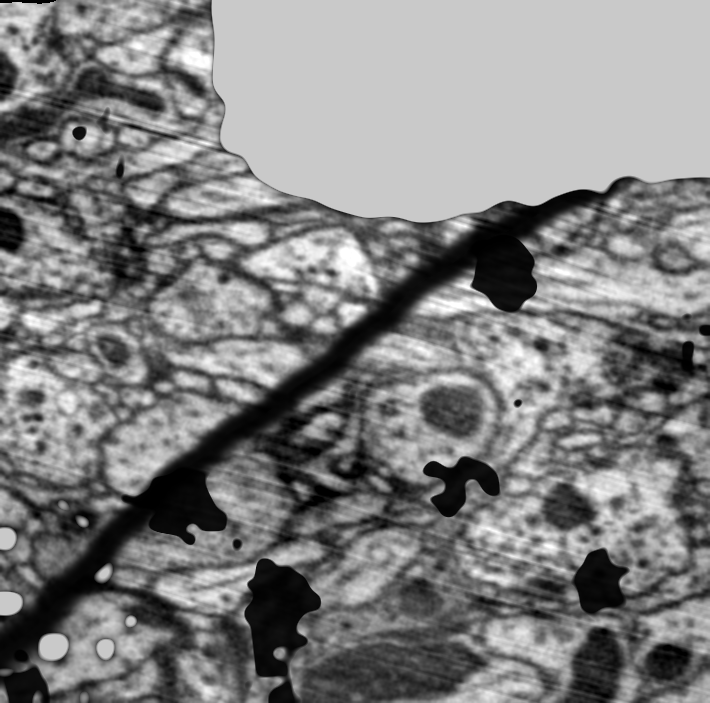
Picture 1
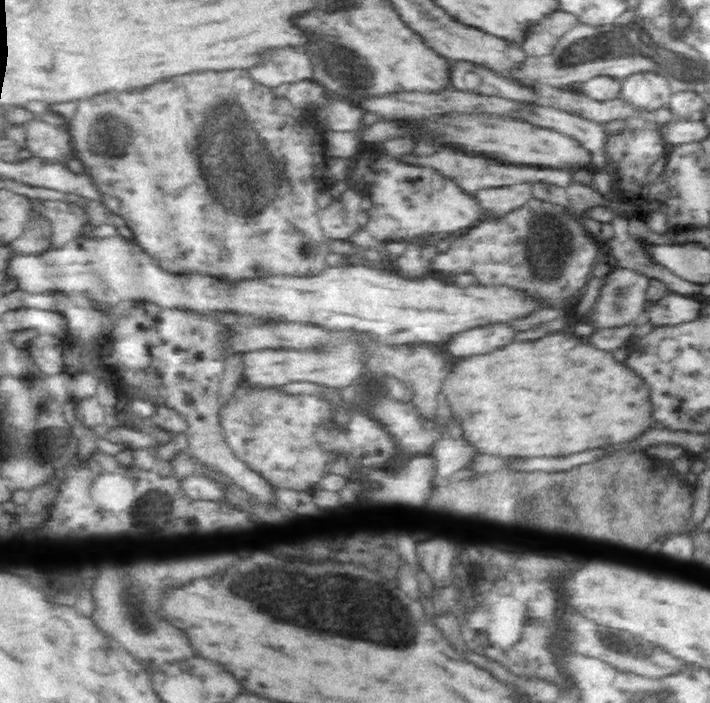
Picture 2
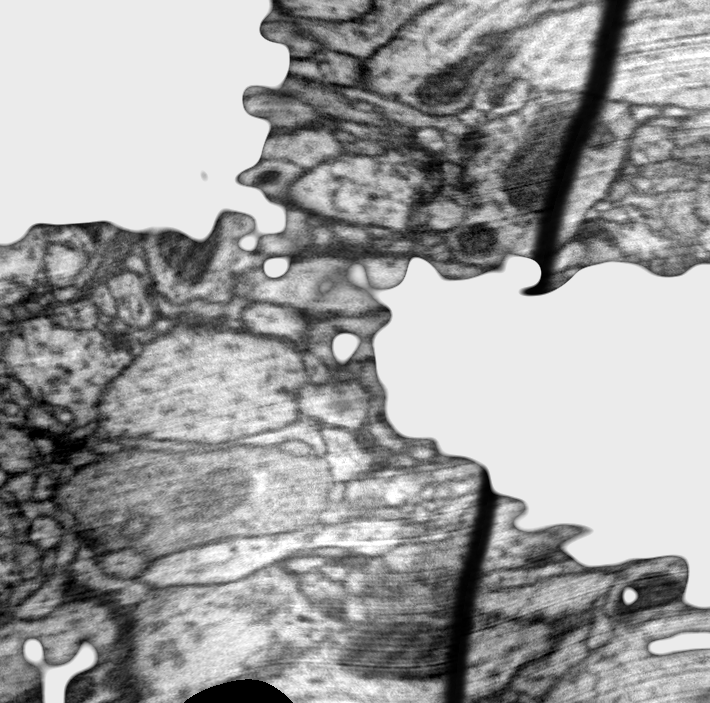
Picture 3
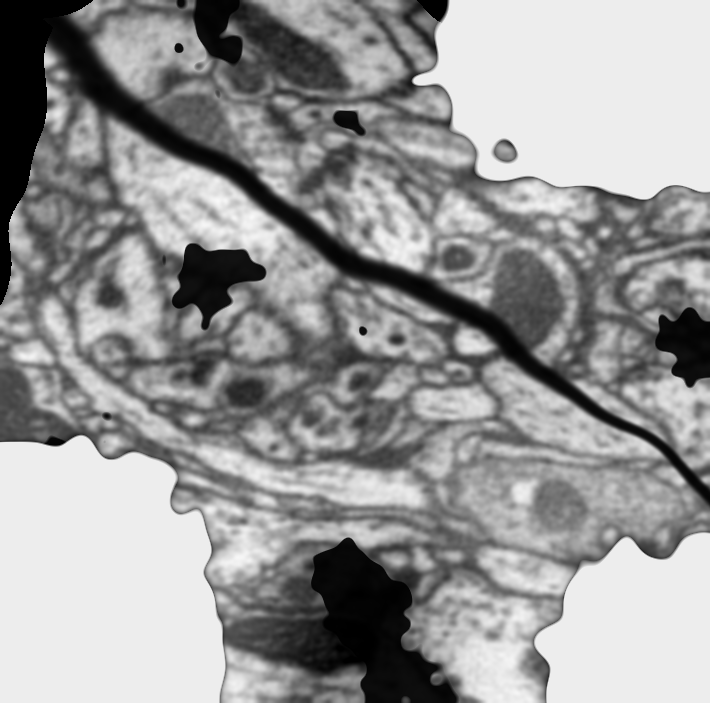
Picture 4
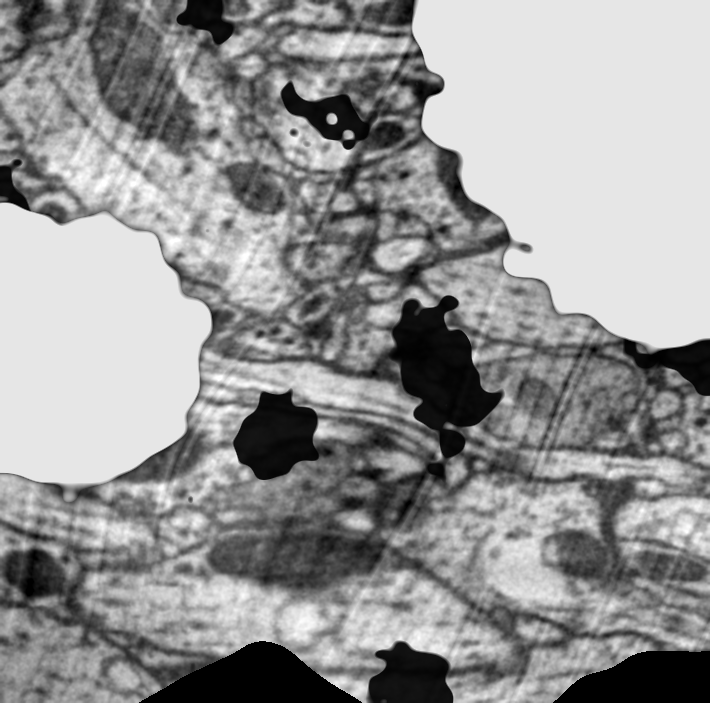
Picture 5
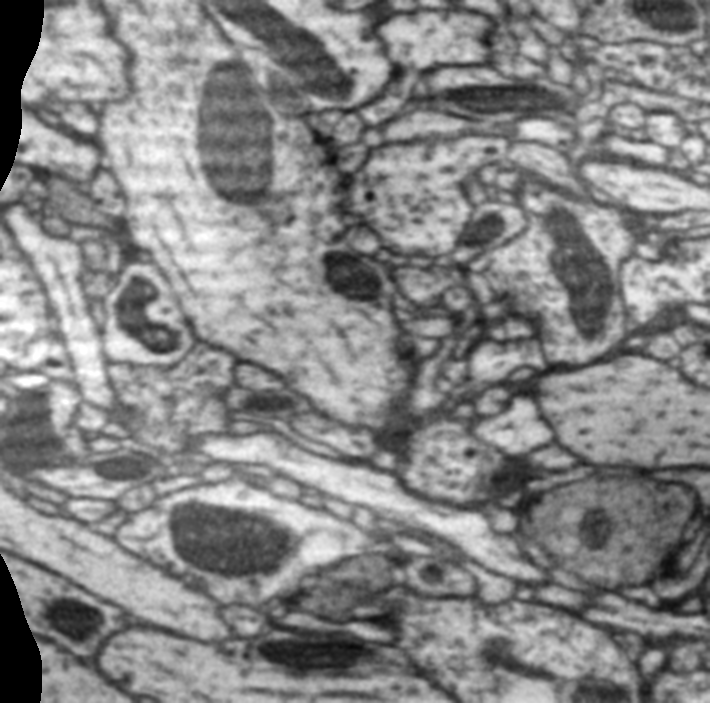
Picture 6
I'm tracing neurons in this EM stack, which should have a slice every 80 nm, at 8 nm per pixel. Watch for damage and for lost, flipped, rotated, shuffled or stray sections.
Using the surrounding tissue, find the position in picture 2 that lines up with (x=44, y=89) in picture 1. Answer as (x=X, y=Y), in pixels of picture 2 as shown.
(x=683, y=40)

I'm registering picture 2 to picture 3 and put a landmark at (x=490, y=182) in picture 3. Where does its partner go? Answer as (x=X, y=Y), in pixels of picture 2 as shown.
(x=296, y=175)

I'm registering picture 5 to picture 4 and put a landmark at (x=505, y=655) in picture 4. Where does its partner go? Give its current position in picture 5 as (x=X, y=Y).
(x=533, y=549)

